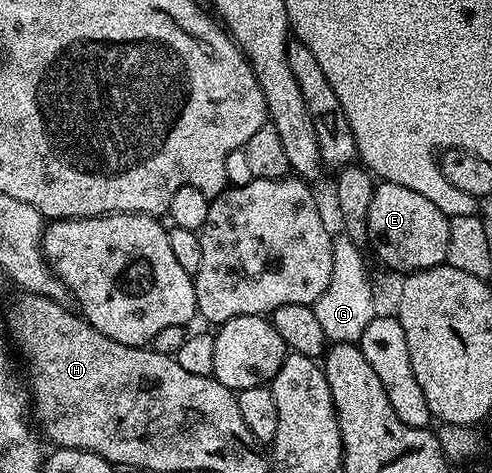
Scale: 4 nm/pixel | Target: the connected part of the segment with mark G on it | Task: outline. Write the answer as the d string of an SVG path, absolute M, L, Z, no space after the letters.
M344 233L334 238L331 281L327 281L327 289L323 289L320 297L311 304L315 317L330 344L360 344L363 329L367 329L375 314L373 283L369 280L369 271L365 268L365 259L361 256L361 250L362 248L352 243Z

